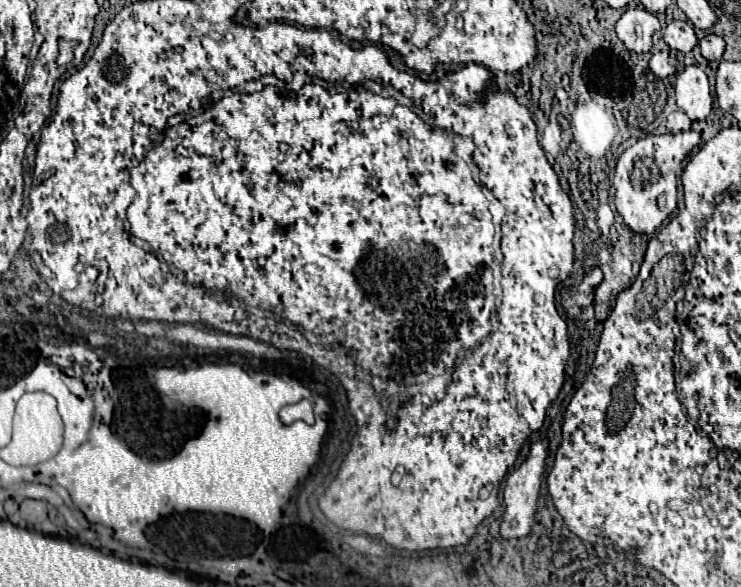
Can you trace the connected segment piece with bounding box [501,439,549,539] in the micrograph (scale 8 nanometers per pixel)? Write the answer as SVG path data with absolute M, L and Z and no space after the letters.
M539 439L535 443L531 443L529 455L523 461L521 467L517 467L505 481L505 513L503 513L503 521L501 521L501 537L503 539L513 539L513 537L525 537L531 531L533 525L533 515L537 509L537 497L539 497L539 489L541 489L541 479L545 473L545 459L549 455L549 441L547 439Z

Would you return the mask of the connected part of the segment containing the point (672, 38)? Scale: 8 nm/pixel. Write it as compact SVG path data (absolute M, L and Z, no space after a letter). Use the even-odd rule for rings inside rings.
M671 21L663 27L663 41L681 53L689 53L697 45L697 35L691 23L687 21Z

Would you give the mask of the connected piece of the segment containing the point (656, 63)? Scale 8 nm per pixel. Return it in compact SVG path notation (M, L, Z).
M655 51L649 59L649 69L657 77L665 79L677 71L677 57L671 51Z

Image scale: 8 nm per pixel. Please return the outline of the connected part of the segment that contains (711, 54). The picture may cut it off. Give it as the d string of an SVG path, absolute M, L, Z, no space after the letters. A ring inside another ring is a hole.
M707 33L701 41L699 41L699 47L701 47L701 55L709 61L713 59L721 59L723 51L725 51L725 41L721 35L715 35L715 33Z

